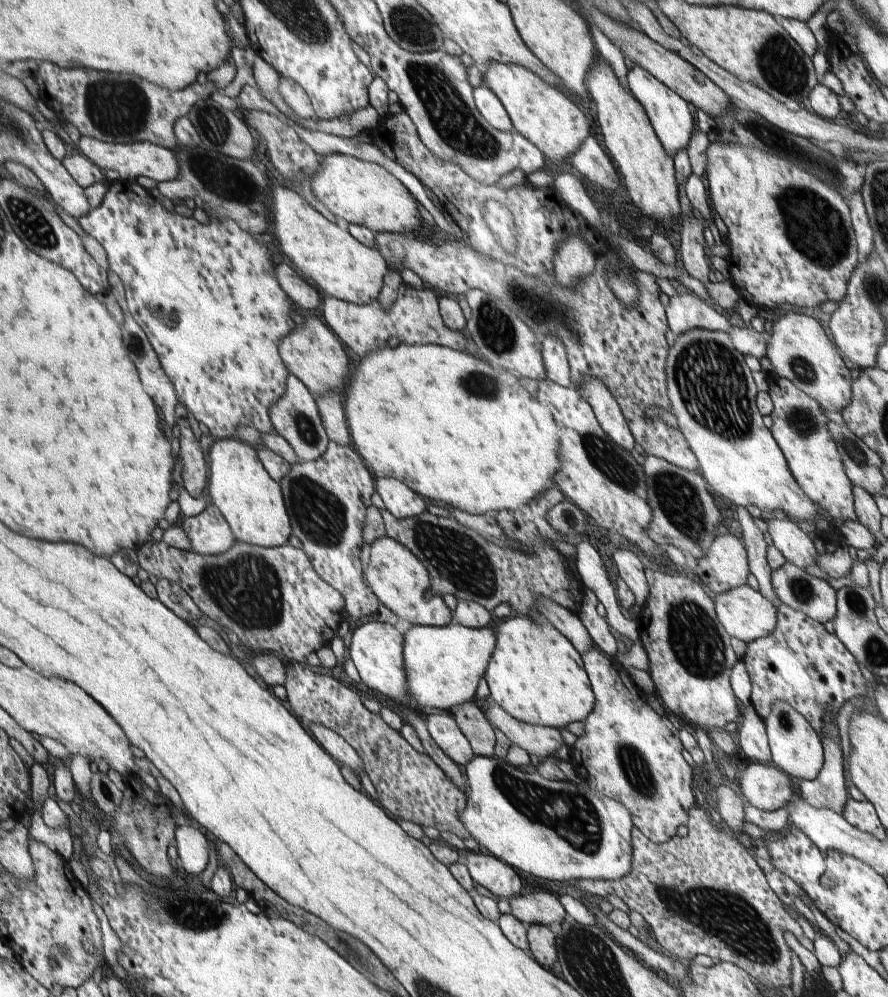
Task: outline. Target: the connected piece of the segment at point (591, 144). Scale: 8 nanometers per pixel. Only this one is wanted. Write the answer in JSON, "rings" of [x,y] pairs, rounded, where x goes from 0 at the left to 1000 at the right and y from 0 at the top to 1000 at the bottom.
{"rings":[[[670,136],[662,137],[654,148],[640,158],[641,163],[657,175],[659,184],[676,187],[678,191],[682,189],[694,193],[700,182],[687,159]]]}

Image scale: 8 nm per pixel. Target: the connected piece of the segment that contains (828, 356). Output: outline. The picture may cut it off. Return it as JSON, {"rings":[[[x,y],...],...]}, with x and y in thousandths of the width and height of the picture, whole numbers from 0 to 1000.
{"rings":[[[903,312],[876,314],[876,321],[870,325],[866,335],[863,358],[870,365],[873,375],[891,381],[892,385],[895,385],[903,393],[919,401],[928,411],[948,413],[957,405],[961,398],[961,380],[957,376],[958,365],[953,362],[947,352],[935,342],[928,328],[917,318],[905,316]]]}

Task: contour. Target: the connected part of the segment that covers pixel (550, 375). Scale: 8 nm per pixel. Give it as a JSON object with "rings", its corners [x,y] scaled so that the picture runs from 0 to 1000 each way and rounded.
{"rings":[[[617,336],[610,339],[611,362],[616,370],[616,379],[635,388],[644,385],[642,362],[639,349],[632,339]]]}

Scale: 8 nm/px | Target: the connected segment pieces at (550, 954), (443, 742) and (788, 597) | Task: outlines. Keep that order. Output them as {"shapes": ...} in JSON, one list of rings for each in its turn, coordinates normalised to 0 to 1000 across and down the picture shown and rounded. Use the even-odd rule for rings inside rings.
{"shapes":[[[[596,928],[593,932],[595,955],[613,971],[619,971],[628,962],[628,944],[615,928]]],[[[486,716],[476,719],[489,744],[517,769],[523,770],[536,758],[526,738],[523,738],[516,724],[507,716]]],[[[883,565],[877,571],[868,573],[868,589],[875,602],[894,612],[905,614],[914,622],[928,626],[937,623],[943,615],[943,594],[928,581],[912,577],[895,566]]]]}

